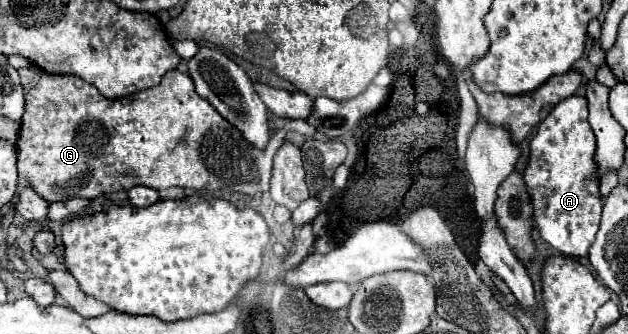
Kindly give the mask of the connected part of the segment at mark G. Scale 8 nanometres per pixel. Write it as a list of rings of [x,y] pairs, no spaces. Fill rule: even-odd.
[[[169,71],[163,75],[161,83],[157,87],[151,87],[151,89],[143,89],[143,91],[137,91],[135,95],[131,97],[125,97],[125,99],[115,99],[115,101],[109,101],[105,99],[101,93],[97,93],[97,89],[89,83],[85,83],[83,79],[75,77],[75,75],[51,75],[51,73],[41,73],[41,79],[39,83],[25,93],[25,113],[23,113],[23,119],[21,119],[21,133],[23,137],[19,137],[17,141],[17,155],[19,155],[19,161],[17,161],[17,167],[19,167],[19,191],[23,185],[31,185],[37,193],[41,193],[41,197],[45,197],[45,201],[67,201],[69,197],[85,197],[85,199],[91,199],[91,197],[97,197],[105,191],[127,191],[129,187],[133,185],[147,185],[147,187],[153,187],[153,189],[167,189],[167,187],[185,187],[185,189],[207,189],[207,191],[219,191],[223,187],[229,187],[237,193],[245,193],[249,197],[257,195],[259,191],[267,191],[269,189],[269,179],[271,179],[271,159],[273,155],[269,155],[271,151],[277,151],[279,149],[279,141],[275,137],[271,137],[271,141],[267,143],[269,147],[267,149],[257,149],[253,147],[247,139],[241,137],[241,133],[229,125],[229,121],[225,121],[205,99],[201,99],[195,89],[193,89],[193,81],[189,75],[181,73],[181,71]],[[99,149],[105,149],[105,153],[111,153],[107,155],[107,159],[101,159],[99,157]]]

